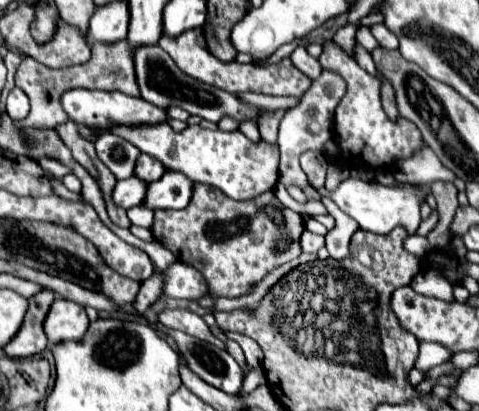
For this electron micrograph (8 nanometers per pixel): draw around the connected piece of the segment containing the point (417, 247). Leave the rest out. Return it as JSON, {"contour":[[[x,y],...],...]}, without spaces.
{"contour":[[[410,235],[410,239],[406,239],[406,249],[410,253],[416,253],[416,255],[422,255],[428,251],[428,241],[426,237],[420,237],[420,235]]]}

